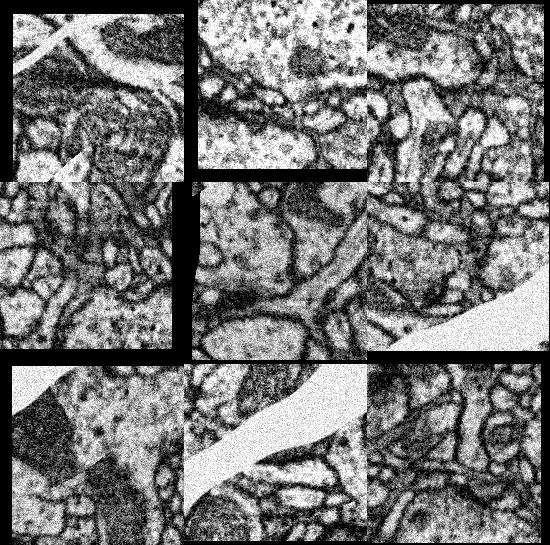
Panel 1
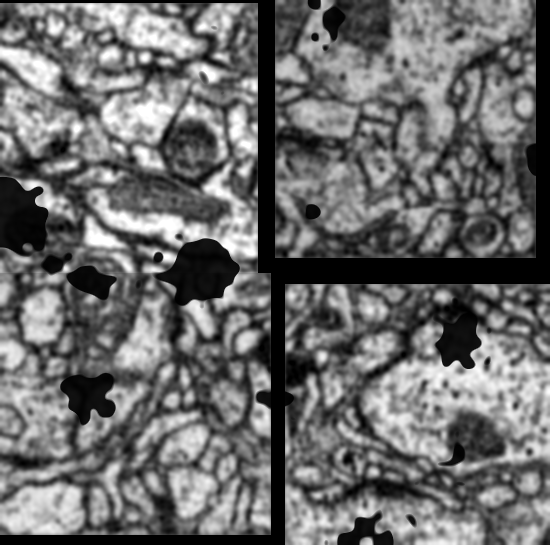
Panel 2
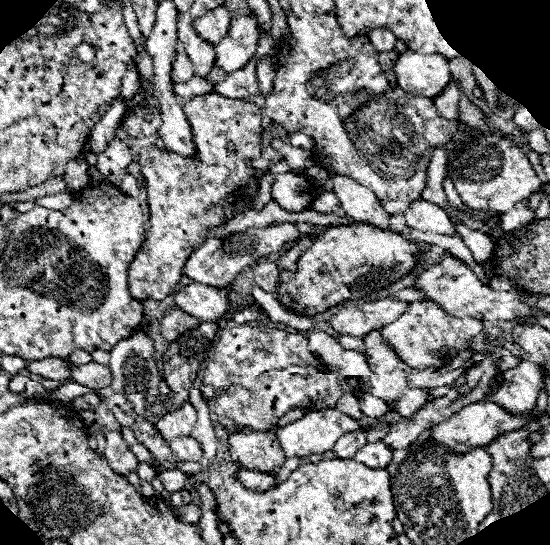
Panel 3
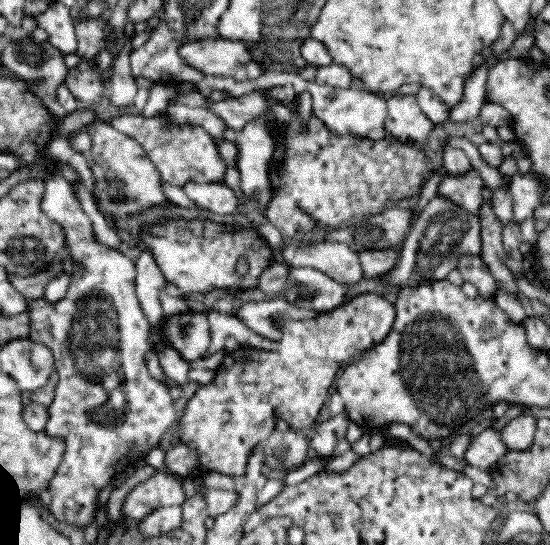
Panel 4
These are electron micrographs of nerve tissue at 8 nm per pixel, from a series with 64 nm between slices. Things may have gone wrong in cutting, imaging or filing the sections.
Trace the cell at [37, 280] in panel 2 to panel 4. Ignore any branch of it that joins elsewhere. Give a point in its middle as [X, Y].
[6, 329]

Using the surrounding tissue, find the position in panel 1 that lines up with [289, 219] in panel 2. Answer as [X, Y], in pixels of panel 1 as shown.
[490, 64]

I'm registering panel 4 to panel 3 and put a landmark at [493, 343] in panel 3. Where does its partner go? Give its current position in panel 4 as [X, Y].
[122, 100]

